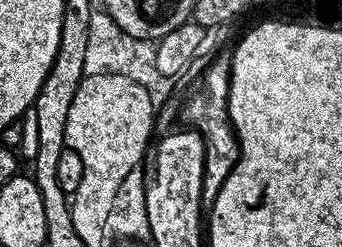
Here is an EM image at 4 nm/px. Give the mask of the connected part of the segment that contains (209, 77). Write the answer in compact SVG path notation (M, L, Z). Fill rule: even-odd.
M225 55L210 61L201 76L199 93L182 105L181 120L188 129L199 133L203 139L203 177L201 178L200 209L211 213L217 202L217 194L221 194L221 186L225 178L237 166L239 161L239 139L235 136L235 128L231 125L229 114L229 94L231 93L231 61Z

